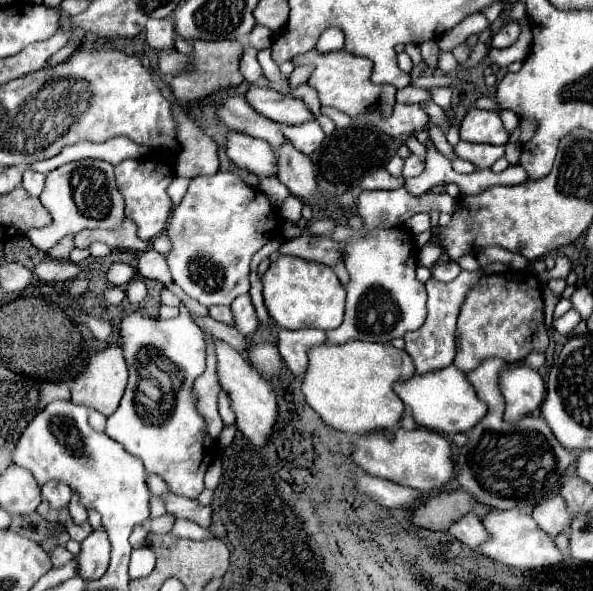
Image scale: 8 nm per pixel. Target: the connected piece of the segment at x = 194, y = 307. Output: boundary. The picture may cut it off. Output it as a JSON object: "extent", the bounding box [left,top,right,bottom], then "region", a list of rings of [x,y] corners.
{"extent":[168,283,208,317],"region":[[[172,283],[168,289],[177,294],[181,302],[188,308],[191,314],[194,314],[194,316],[204,317],[208,315],[208,309],[205,306],[201,305],[196,300],[189,298],[175,283]]]}

